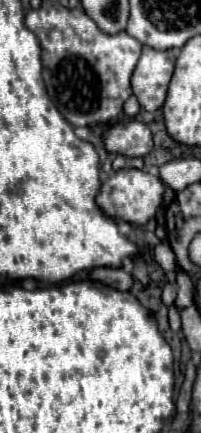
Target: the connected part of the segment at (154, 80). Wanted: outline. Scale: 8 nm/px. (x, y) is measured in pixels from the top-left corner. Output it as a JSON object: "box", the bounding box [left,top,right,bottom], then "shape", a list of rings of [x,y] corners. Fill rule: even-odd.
{"box":[130,46,176,112],"shape":[[[150,46],[142,48],[142,56],[130,78],[130,86],[140,106],[148,112],[156,112],[164,104],[174,72],[174,62],[176,56],[172,50],[160,52]]]}

